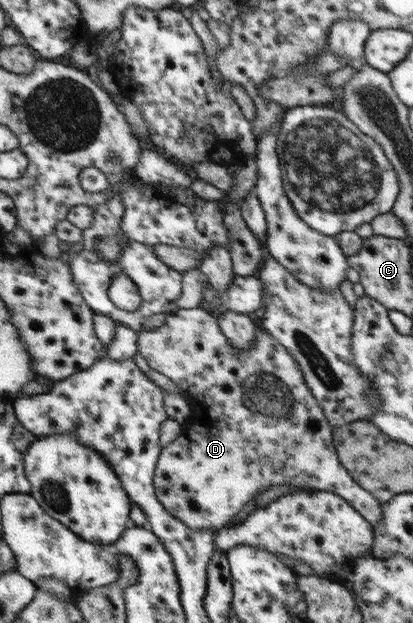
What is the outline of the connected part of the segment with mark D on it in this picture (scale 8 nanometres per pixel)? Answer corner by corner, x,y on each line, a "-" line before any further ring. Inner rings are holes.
203,307
179,308
168,314
165,325
139,332
139,353
151,369
176,383
194,404
192,416
175,441
160,451
153,484
163,507
187,527
223,529
257,494
275,485
289,484
303,489
329,490
346,498
373,527
383,527
382,503
363,489
341,465
333,443
333,428
318,399
305,385
303,371
295,357
263,328
255,331
255,345
249,351
231,347
215,317

